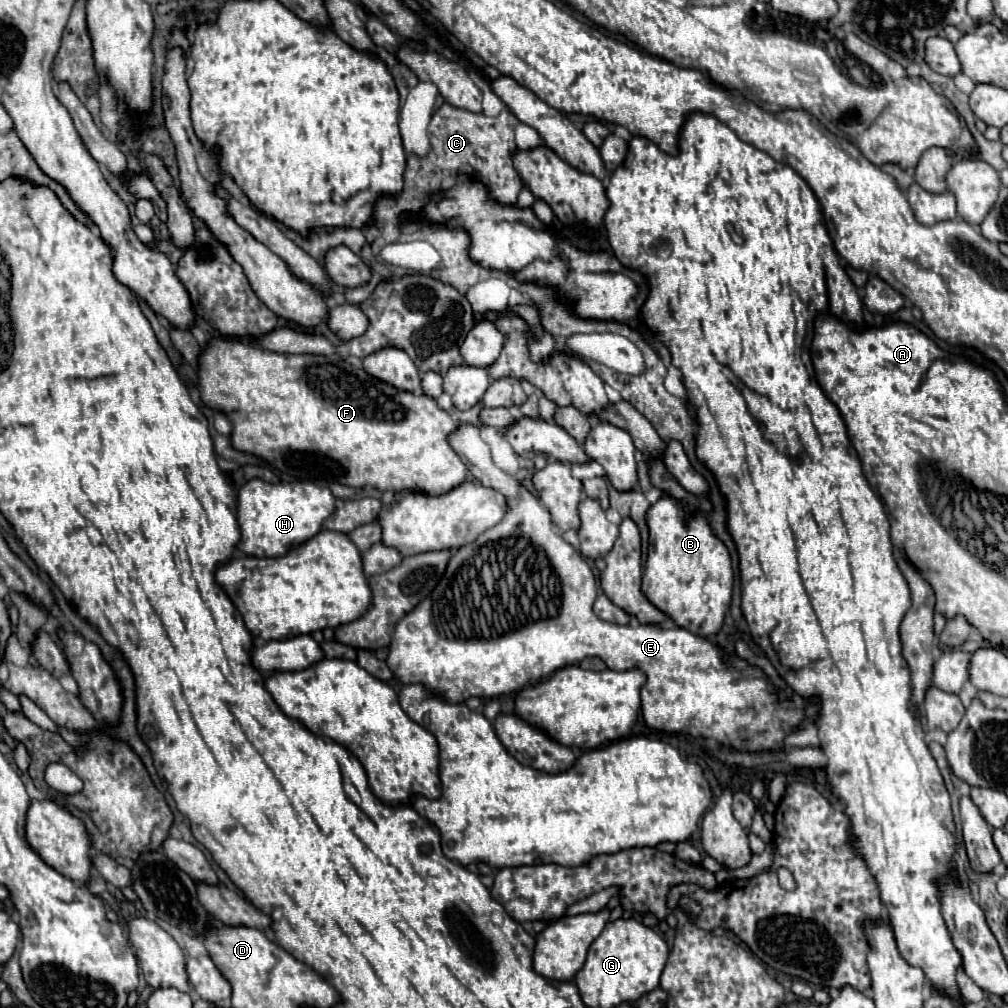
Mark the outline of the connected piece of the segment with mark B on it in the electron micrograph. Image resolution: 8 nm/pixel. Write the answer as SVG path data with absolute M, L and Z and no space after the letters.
M661 497L651 505L649 553L643 571L643 595L663 611L677 627L683 627L699 637L713 637L725 621L731 603L733 569L727 547L711 533L703 515L689 521L679 501Z

